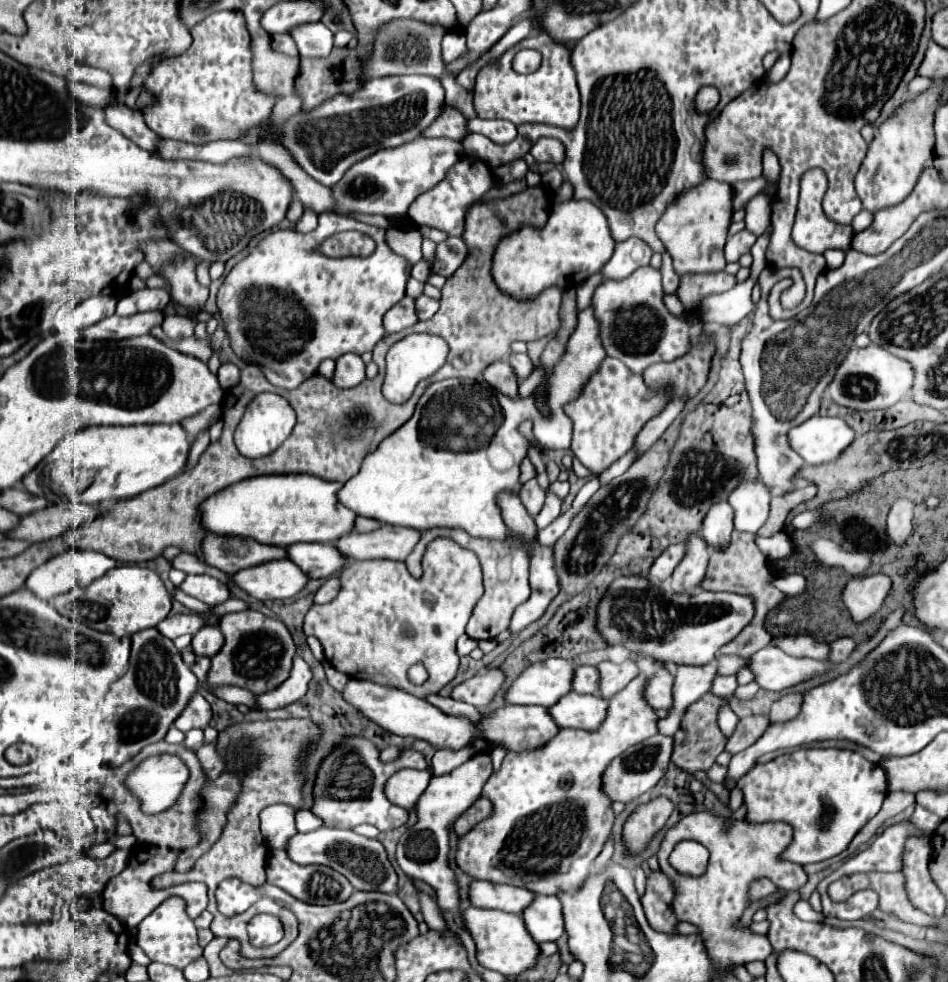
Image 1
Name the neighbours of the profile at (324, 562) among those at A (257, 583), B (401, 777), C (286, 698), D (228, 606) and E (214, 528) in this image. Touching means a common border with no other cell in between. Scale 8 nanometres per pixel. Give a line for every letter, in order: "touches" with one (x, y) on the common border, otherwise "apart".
A: touches (297, 566)
B: apart
C: apart
D: apart
E: touches (310, 542)

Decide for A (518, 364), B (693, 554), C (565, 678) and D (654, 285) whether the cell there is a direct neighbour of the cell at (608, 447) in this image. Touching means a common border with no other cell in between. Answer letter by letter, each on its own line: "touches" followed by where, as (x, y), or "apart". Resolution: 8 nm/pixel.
A: apart
B: apart
C: apart
D: touches (625, 364)

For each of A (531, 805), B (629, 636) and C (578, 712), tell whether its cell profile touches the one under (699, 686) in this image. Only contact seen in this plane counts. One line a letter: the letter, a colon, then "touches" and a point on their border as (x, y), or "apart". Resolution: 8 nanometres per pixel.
A: touches (656, 726)
B: touches (693, 665)
C: apart

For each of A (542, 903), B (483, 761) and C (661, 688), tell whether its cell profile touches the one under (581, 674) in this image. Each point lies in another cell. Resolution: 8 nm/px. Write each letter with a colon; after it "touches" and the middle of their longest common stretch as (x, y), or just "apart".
A: apart
B: apart
C: apart

